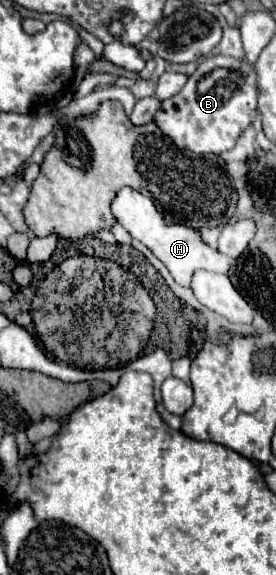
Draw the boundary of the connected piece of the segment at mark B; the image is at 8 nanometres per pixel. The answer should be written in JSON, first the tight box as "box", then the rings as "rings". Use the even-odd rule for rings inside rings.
{"box":[154,54,256,154],"rings":[[[218,54],[200,62],[196,72],[188,76],[184,88],[160,104],[154,122],[180,150],[190,150],[194,154],[222,154],[236,144],[240,132],[252,122],[256,96],[254,66]]]}

